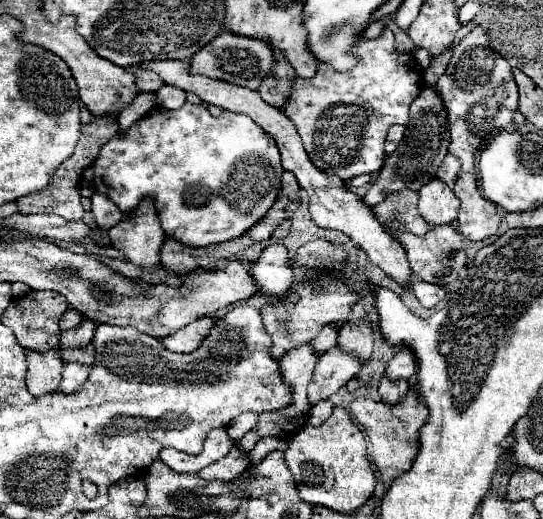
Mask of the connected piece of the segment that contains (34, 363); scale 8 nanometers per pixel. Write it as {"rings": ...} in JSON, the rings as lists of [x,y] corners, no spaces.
{"rings":[[[56,349],[46,351],[46,353],[26,351],[26,361],[28,361],[28,371],[26,371],[28,391],[36,397],[54,393],[60,385],[62,367],[64,367],[60,351],[56,351]]]}

